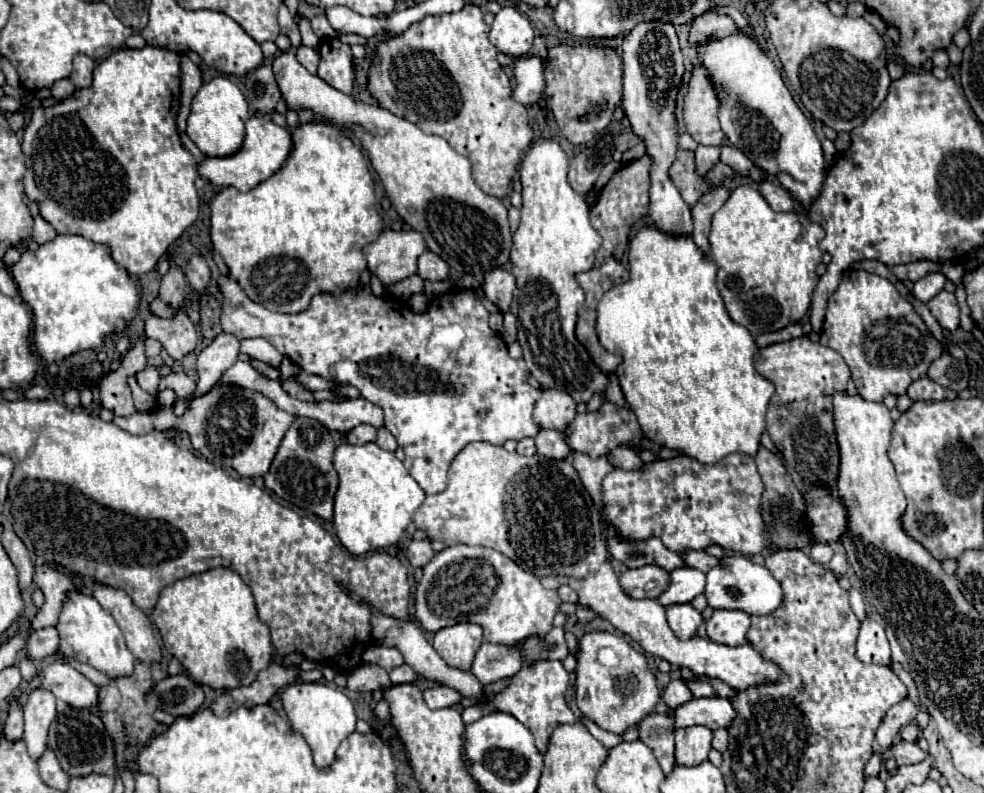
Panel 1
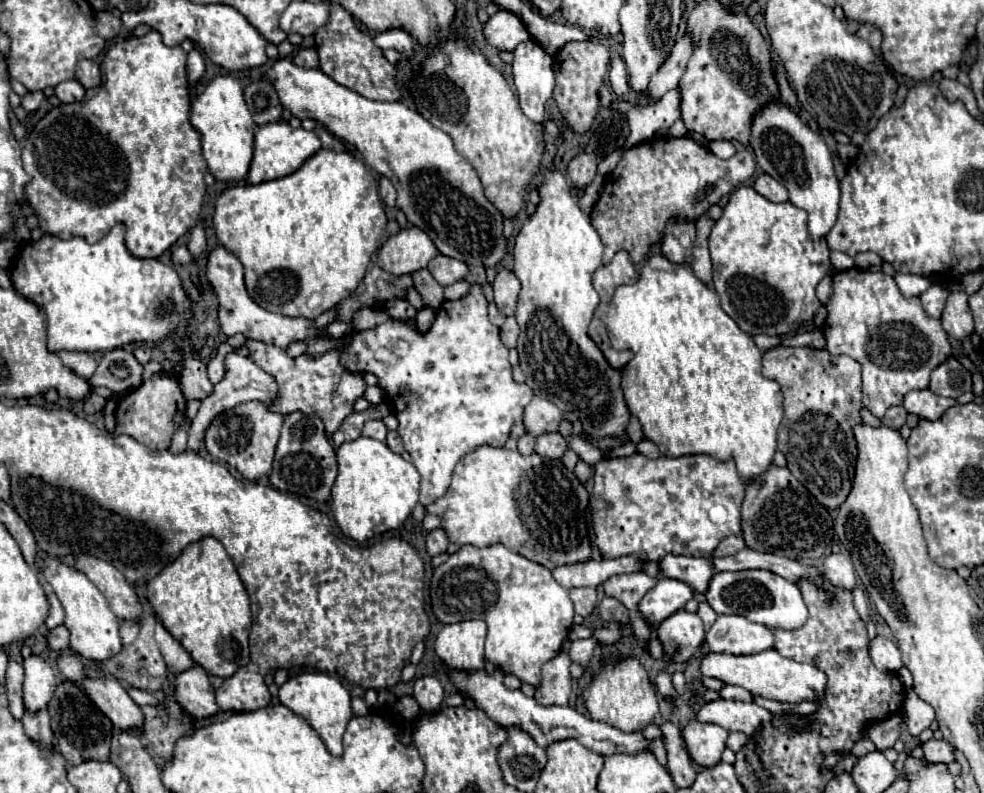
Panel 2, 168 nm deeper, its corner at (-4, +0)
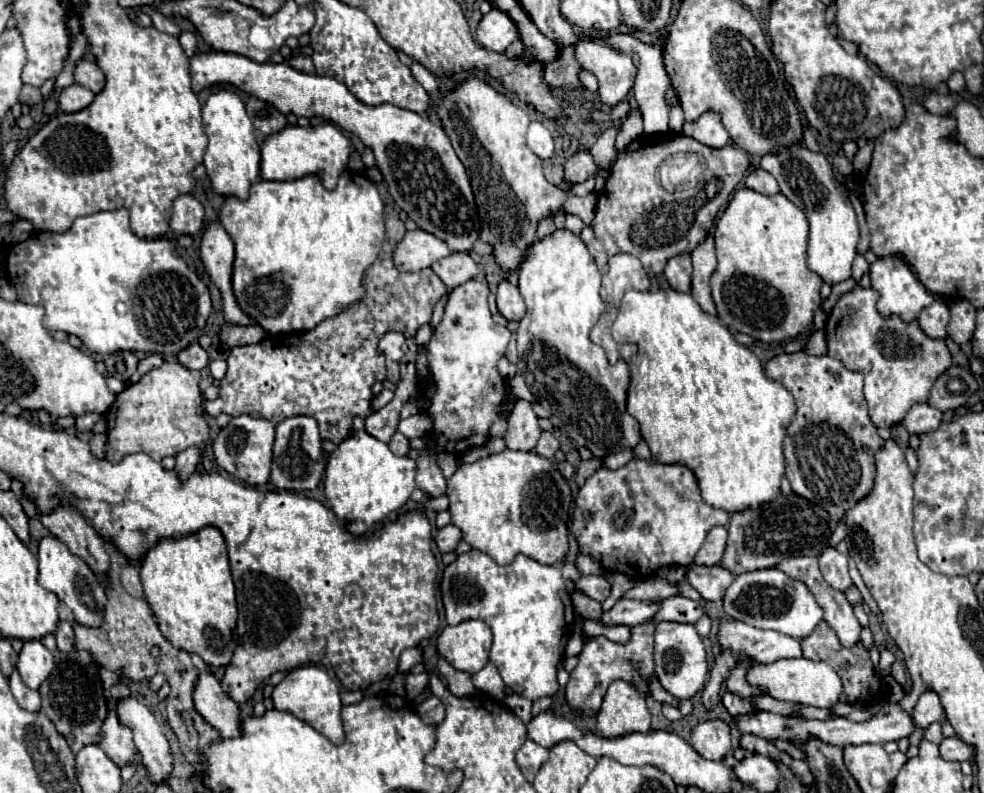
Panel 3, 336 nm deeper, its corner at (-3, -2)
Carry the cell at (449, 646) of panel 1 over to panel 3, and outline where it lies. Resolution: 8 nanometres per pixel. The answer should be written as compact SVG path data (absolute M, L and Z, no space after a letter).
M463 621L445 627L437 637L437 651L457 671L477 673L485 667L491 647L491 627L485 621Z

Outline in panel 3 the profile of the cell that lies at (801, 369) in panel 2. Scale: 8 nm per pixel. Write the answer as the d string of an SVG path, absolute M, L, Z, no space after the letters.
M783 353L767 361L769 379L787 387L797 405L797 413L787 427L783 453L791 489L821 505L835 521L861 501L873 487L873 453L883 445L875 425L867 415L863 397L863 375L847 369L839 359L829 355Z

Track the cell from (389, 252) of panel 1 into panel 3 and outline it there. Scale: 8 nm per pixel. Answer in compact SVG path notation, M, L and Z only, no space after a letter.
M415 229L407 231L397 243L393 251L393 263L399 271L421 271L447 255L451 255L447 243L427 231Z

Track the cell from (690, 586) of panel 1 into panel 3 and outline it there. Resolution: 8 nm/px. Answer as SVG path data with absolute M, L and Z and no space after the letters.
M619 599L611 611L603 613L603 623L605 625L643 625L647 621L653 621L657 611L661 609L661 599L659 601L637 601L637 599Z

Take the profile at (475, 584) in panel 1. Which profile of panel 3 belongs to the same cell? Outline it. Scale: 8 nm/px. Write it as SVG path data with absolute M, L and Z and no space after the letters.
M471 549L445 567L441 595L449 625L481 619L493 631L489 661L499 669L507 687L531 701L555 695L557 663L574 630L575 613L561 569L517 555L509 565L497 565L489 555Z

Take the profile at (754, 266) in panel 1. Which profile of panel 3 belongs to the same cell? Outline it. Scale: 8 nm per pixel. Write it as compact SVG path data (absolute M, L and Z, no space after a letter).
M739 189L733 195L729 207L715 227L715 249L719 263L711 277L711 293L717 305L717 317L725 327L729 327L729 331L747 333L757 341L771 343L795 339L811 327L813 315L821 305L819 289L823 279L807 267L807 235L809 225L805 213L785 195L777 193L767 197L753 189Z

